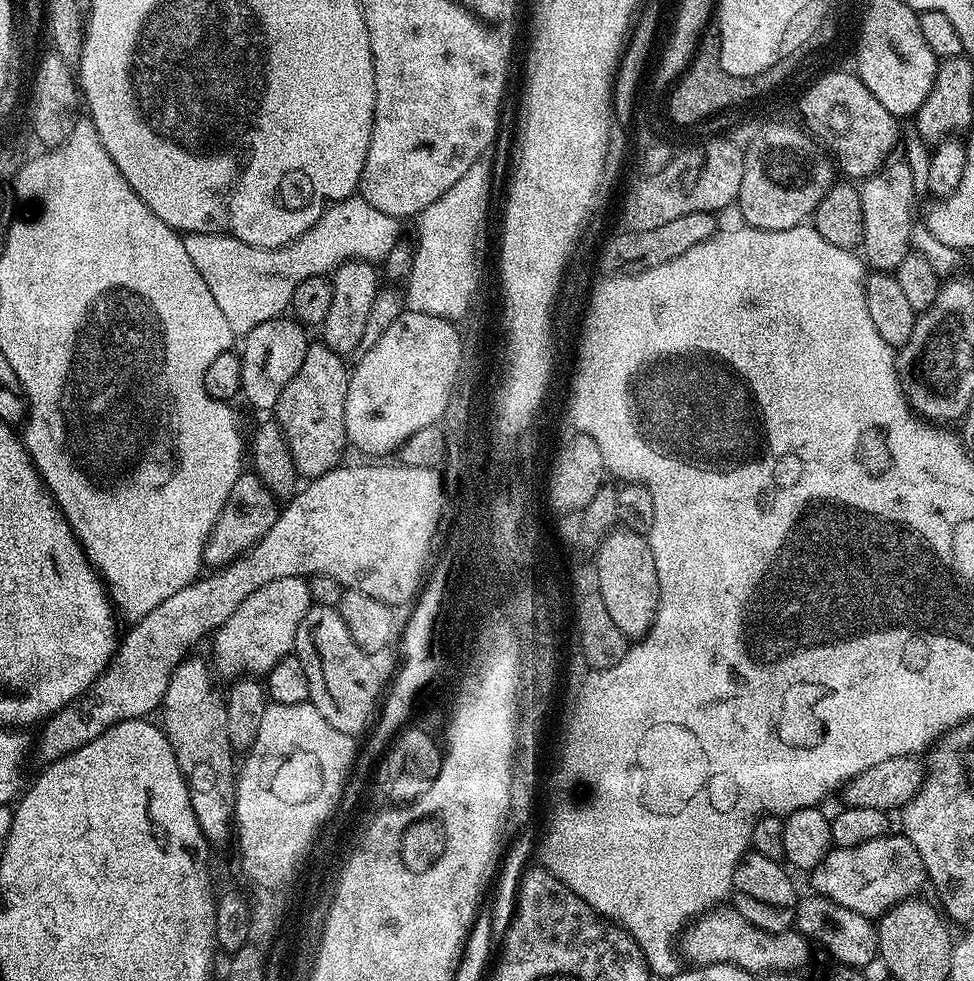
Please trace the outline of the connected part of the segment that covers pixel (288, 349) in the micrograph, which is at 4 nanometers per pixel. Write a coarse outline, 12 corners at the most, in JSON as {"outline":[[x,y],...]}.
{"outline":[[277,318],[243,337],[243,399],[275,409],[310,343]]}

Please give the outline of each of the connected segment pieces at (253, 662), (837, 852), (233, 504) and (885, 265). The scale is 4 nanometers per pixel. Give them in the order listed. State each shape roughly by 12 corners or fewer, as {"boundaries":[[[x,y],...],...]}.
{"boundaries":[[[305,577],[266,582],[215,632],[217,664],[267,674],[312,606]],[[903,834],[833,847],[811,891],[869,918],[915,897],[924,863]],[[241,471],[208,536],[204,559],[223,566],[274,526],[278,500]],[[888,158],[859,181],[862,256],[895,273],[912,242],[916,180]]]}

